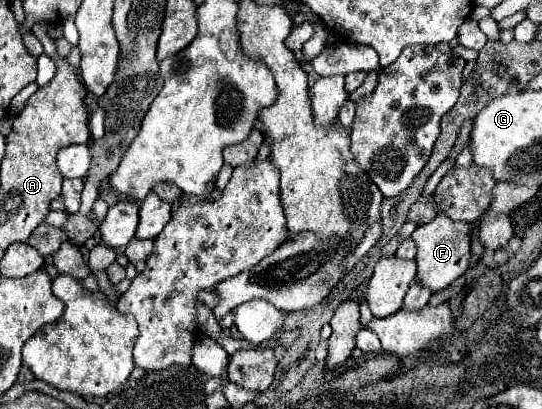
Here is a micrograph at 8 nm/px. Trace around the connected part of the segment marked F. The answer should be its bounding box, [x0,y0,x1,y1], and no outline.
[412,213,470,293]

